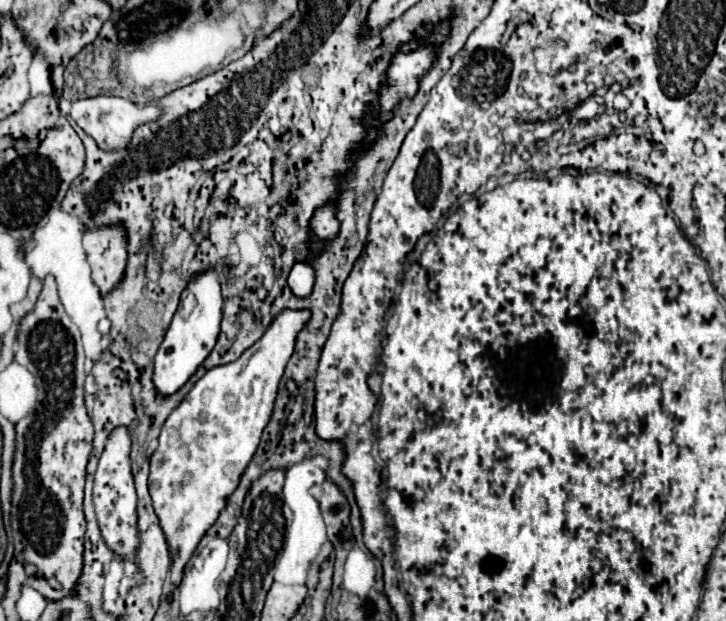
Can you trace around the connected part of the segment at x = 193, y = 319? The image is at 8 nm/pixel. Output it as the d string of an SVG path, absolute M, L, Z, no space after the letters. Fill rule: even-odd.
M209 268L203 272L195 272L191 280L187 282L185 290L181 292L179 308L169 324L169 330L163 338L163 344L159 346L159 352L155 356L155 388L163 392L163 396L169 396L171 392L177 392L189 376L201 366L201 362L209 356L211 348L215 346L215 340L219 336L219 322L221 322L221 282L219 282L219 270Z

